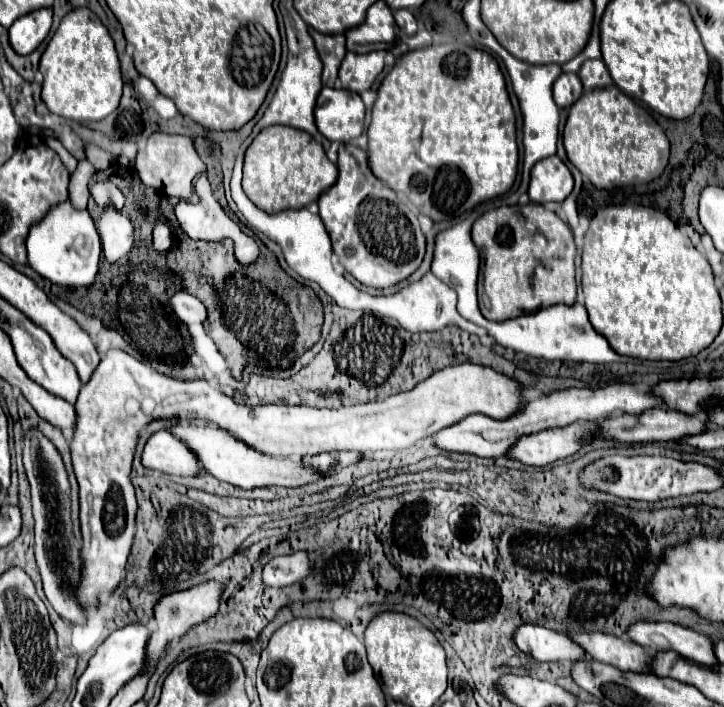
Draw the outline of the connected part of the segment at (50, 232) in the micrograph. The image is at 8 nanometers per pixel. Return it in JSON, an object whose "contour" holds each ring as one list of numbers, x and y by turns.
{"contour":[[70,198,62,204,54,204,40,222,30,226,26,248,30,268,60,286,90,286,102,254,100,234,90,212,76,208]]}

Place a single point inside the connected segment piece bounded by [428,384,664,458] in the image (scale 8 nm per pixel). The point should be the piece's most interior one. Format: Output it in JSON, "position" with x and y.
{"position":[477,434]}

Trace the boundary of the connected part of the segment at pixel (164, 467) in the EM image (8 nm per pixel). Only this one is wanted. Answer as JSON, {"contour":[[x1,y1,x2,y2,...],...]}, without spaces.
{"contour":[[168,430,156,432,146,442,142,464,146,468,160,470,164,474,174,474,174,476,198,478,206,474,198,456,190,448,186,448,186,444]]}

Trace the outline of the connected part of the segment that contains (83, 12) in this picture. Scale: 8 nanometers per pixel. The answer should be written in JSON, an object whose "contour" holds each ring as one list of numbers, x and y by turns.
{"contour":[[86,8,72,10,62,18,56,34,50,38,48,48,40,58,40,72,44,76,42,100,50,112,62,118,70,118,80,124,98,122,118,108,118,102,122,96,122,76,120,76,120,62,116,56,116,48,108,30,98,20,98,16]]}

